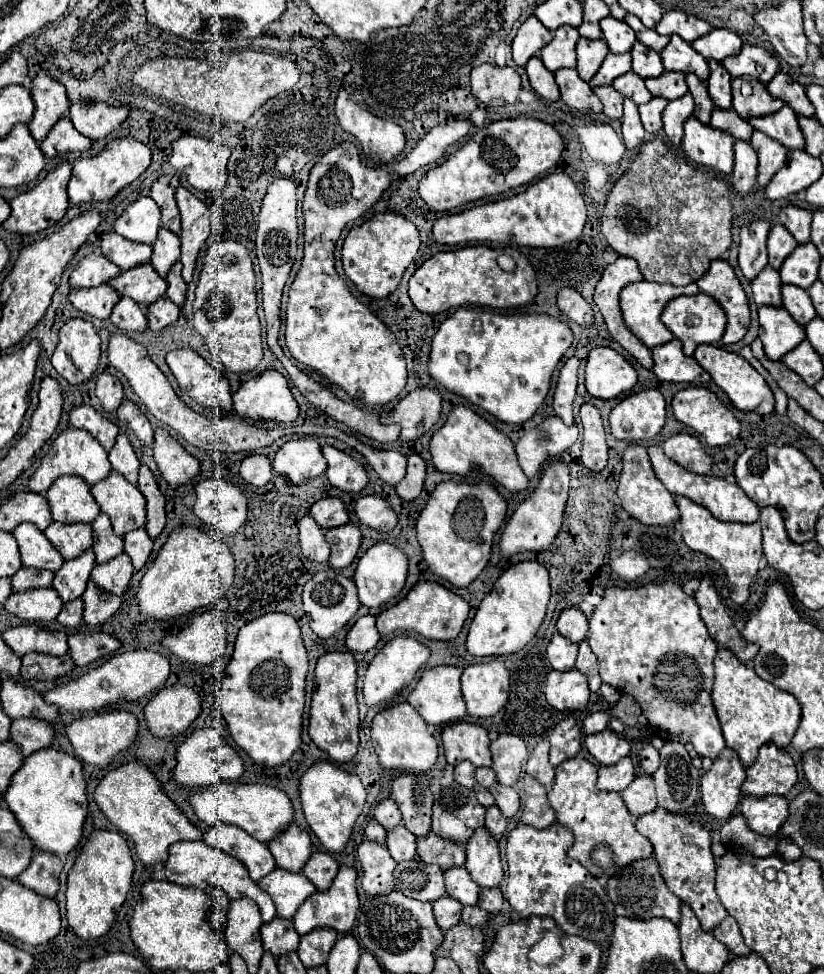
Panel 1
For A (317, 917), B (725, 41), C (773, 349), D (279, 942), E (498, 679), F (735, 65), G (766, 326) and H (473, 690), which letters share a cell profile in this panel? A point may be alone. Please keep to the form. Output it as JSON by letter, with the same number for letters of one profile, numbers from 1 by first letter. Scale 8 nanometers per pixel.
{"A":1,"B":2,"C":3,"D":4,"E":5,"F":6,"G":3,"H":5}

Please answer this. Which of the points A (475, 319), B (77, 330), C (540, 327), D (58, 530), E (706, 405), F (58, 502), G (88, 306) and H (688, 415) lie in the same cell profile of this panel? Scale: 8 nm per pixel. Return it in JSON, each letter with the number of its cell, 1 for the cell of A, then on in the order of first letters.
{"A":1,"B":2,"C":1,"D":3,"E":4,"F":5,"G":6,"H":4}

